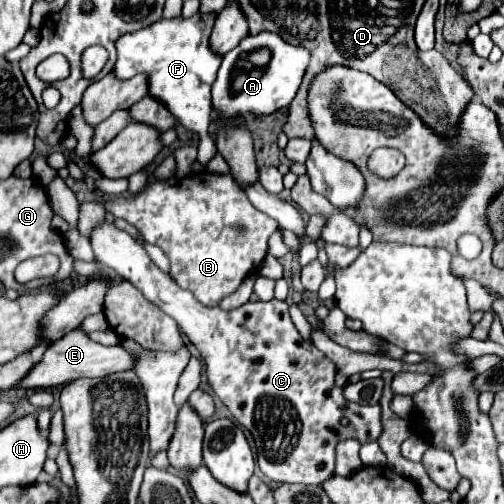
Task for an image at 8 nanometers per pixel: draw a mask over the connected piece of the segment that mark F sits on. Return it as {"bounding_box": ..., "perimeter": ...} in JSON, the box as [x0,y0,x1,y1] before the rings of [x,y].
{"bounding_box":[114,14,222,138],"perimeter":[[[196,14],[192,18],[158,20],[154,26],[142,28],[134,34],[124,34],[116,40],[118,58],[114,62],[114,74],[118,80],[128,80],[136,74],[144,74],[148,80],[148,94],[158,100],[186,130],[196,132],[200,138],[208,136],[208,124],[212,122],[210,86],[216,78],[222,56],[210,52],[208,38],[216,16]]]}

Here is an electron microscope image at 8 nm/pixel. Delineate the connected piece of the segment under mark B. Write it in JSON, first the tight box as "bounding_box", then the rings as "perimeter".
{"bounding_box":[94,170,278,306],"perimeter":[[[208,170],[188,174],[176,184],[154,180],[146,184],[136,196],[128,198],[118,196],[106,200],[100,190],[94,190],[94,202],[104,204],[106,212],[110,212],[114,218],[126,220],[144,236],[148,244],[158,246],[170,258],[172,280],[178,286],[194,292],[194,296],[198,296],[198,300],[206,306],[218,306],[222,298],[236,292],[236,288],[246,276],[258,272],[258,266],[266,258],[268,238],[278,228],[278,222],[274,222],[274,218],[262,214],[250,204],[250,200],[238,188],[230,174],[214,174]]]}

